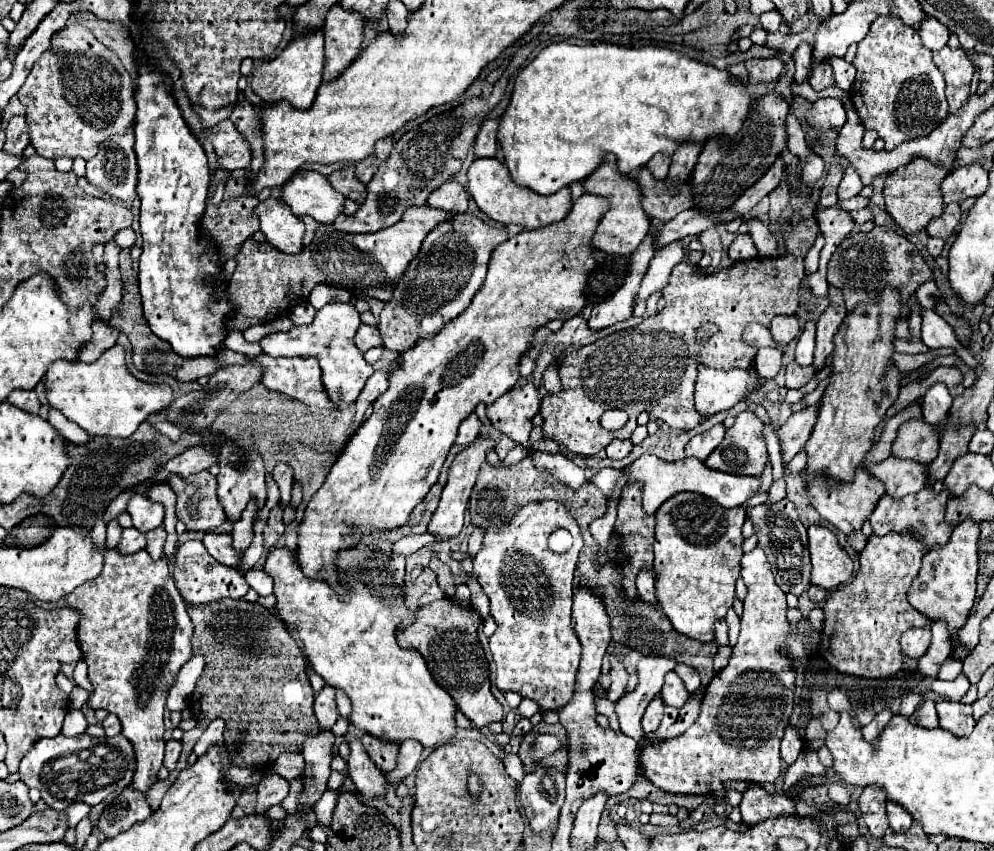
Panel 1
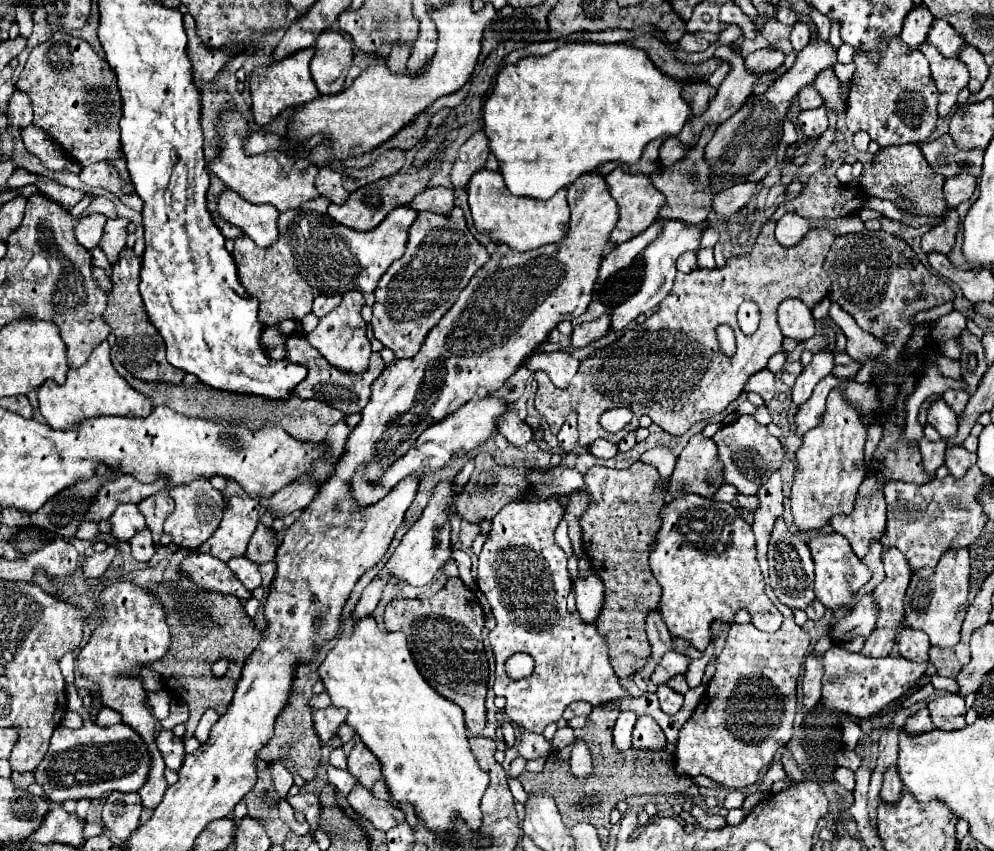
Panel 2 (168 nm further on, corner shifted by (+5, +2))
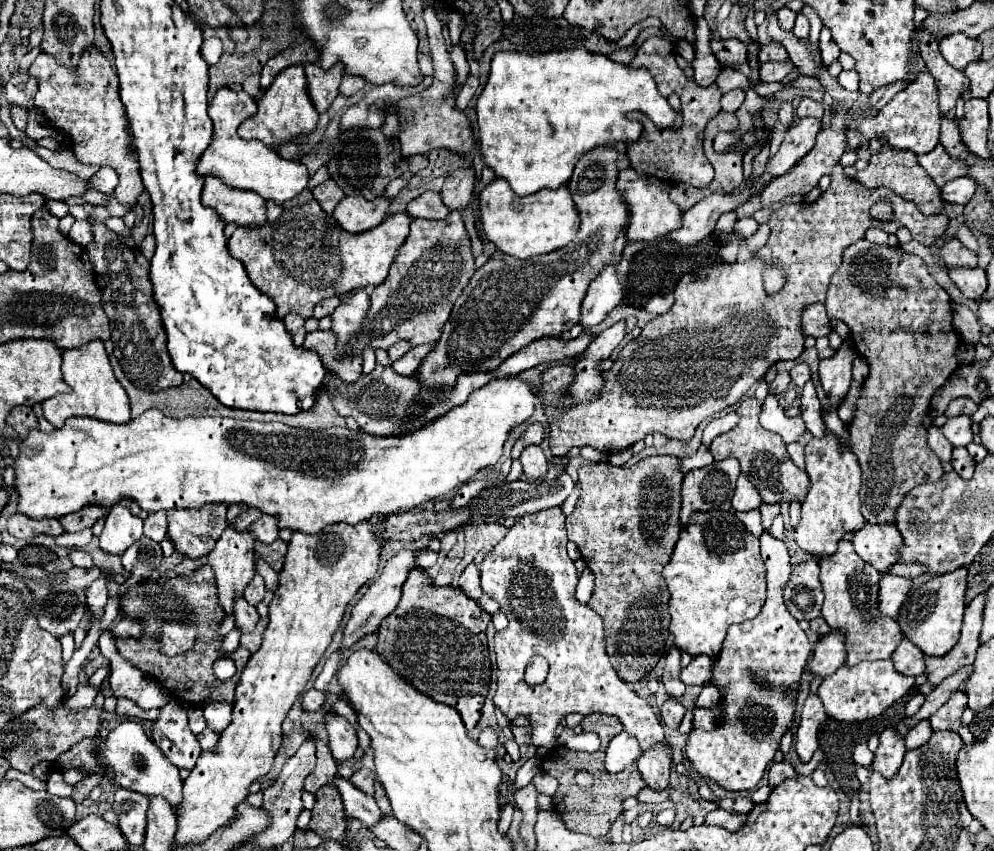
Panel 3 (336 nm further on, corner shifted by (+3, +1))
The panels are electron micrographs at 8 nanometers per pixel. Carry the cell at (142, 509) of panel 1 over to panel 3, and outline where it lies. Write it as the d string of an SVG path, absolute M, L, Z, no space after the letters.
M114 505L106 515L106 525L100 535L100 547L106 553L122 555L132 543L142 537L142 519L136 517L128 507Z

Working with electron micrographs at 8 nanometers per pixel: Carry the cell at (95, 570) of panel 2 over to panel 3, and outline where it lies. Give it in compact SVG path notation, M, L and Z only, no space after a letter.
M72 567L68 573L68 581L62 585L54 585L54 583L38 583L38 581L30 581L26 579L26 583L30 585L32 593L34 593L34 613L38 613L38 623L42 625L42 629L54 633L54 637L62 637L70 631L78 629L78 623L84 615L86 609L86 597L84 597L84 589L96 579L100 577L100 569L98 567L90 567L90 569L82 569L82 567Z

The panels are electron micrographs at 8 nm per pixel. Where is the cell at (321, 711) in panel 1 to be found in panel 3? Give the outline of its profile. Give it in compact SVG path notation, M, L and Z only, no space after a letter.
M326 711L326 731L328 731L328 747L336 761L346 761L354 755L358 741L356 741L356 727L334 711Z

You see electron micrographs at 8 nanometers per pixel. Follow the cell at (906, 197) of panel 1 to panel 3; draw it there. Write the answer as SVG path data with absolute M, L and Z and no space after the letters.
M884 145L884 149L876 155L870 157L868 161L868 167L864 171L858 171L856 173L856 181L862 183L864 187L868 189L878 189L878 187L888 187L892 189L896 195L904 197L904 199L910 199L918 205L918 209L926 215L936 215L942 211L944 207L944 201L942 201L942 195L940 195L940 187L934 183L934 179L918 165L916 161L916 155L910 153L910 151L898 151L898 149L892 149L890 145Z

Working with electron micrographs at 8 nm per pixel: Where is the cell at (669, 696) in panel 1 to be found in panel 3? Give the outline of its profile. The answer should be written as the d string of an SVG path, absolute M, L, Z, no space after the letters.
M670 697L668 701L664 701L664 705L660 707L660 711L662 711L664 723L666 723L668 727L672 727L672 729L676 729L676 727L680 725L680 721L682 721L682 717L684 717L684 713L686 713L684 705L682 705L680 701L676 701L674 697Z

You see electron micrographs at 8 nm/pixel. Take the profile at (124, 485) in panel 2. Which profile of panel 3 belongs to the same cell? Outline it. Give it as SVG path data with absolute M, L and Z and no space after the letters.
M84 505L80 511L68 513L66 517L60 517L60 521L68 533L76 533L76 531L82 531L86 527L92 527L100 517L106 517L106 513L108 513L106 507Z

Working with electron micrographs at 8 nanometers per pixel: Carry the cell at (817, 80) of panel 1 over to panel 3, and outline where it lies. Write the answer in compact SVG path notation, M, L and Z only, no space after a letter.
M804 97L804 99L800 101L800 105L796 107L796 115L798 115L798 117L816 117L816 119L822 119L824 107L822 107L822 103Z

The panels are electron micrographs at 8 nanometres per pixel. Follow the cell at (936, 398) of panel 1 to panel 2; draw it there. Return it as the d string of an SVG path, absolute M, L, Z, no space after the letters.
M938 400L930 406L928 422L940 432L942 438L952 438L958 432L958 418L944 400Z

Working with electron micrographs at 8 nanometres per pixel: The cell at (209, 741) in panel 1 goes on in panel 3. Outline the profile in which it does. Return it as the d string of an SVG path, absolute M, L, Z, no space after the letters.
M210 703L204 707L204 717L206 717L206 725L214 731L214 733L222 733L228 723L230 723L230 711L232 705L228 703Z

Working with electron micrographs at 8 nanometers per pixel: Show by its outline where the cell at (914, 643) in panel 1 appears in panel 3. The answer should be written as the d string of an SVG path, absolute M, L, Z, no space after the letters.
M906 637L900 641L900 645L896 647L896 651L892 653L892 661L894 667L904 673L904 675L922 675L926 665L924 665L924 653Z

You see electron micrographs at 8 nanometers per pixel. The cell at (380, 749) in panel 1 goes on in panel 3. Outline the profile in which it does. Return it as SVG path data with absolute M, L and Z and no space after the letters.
M360 767L354 775L352 775L352 779L350 779L358 789L362 789L364 793L368 793L368 795L372 795L374 793L374 783L376 783L376 775L374 775L374 771L370 771L370 769L366 769L366 767Z

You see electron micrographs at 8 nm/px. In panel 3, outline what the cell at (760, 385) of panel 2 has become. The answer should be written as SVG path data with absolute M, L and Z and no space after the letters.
M778 373L774 377L774 381L770 383L770 395L780 395L782 391L786 391L788 385L790 385L790 375L788 373Z

